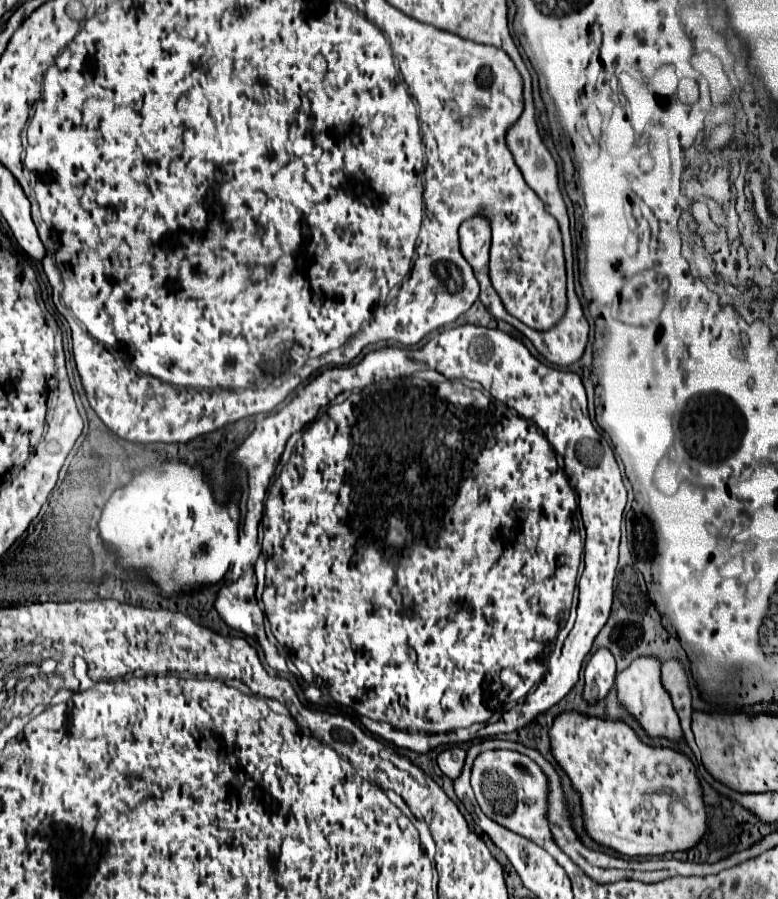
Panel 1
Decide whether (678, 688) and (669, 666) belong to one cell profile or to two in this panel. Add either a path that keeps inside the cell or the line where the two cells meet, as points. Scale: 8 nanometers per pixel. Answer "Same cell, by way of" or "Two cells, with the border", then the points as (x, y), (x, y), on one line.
Same cell, by way of (678, 677)

